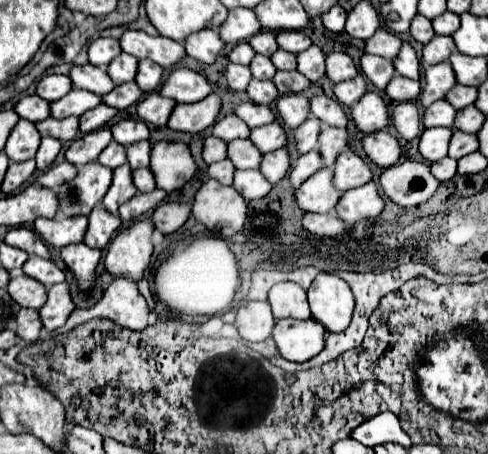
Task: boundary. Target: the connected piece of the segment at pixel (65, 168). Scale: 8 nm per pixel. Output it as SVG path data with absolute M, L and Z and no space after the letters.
M63 161L63 163L53 165L51 169L47 169L47 173L43 171L43 173L35 179L35 183L41 185L41 187L53 189L53 187L59 187L61 183L71 181L75 175L77 175L77 167L71 165L71 163L67 163L67 161Z

